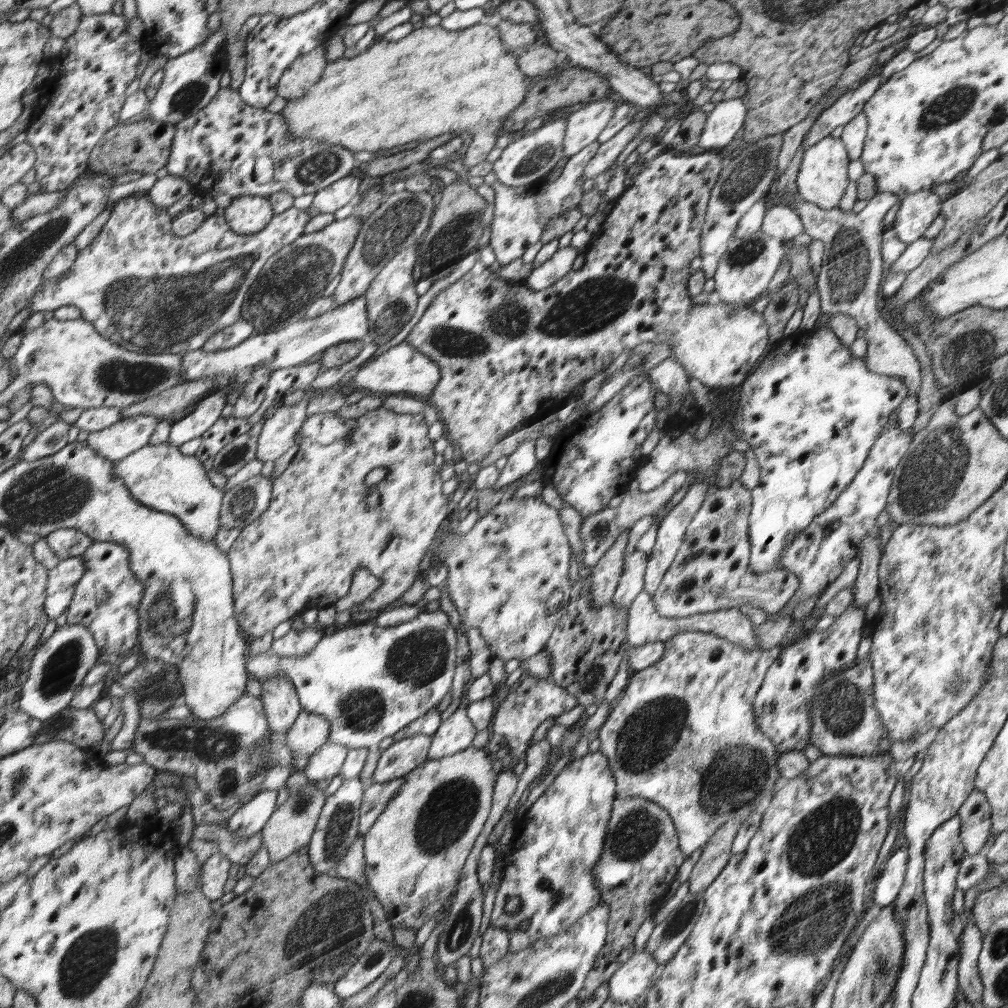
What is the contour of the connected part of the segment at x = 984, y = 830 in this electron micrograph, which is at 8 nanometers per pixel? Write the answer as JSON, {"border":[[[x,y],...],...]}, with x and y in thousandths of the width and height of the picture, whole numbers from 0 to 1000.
{"border":[[[969,782],[961,788],[960,794],[952,802],[952,833],[957,849],[972,846],[984,827],[983,800],[978,789]]]}

